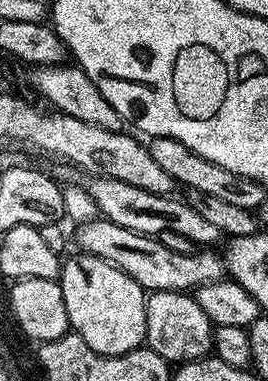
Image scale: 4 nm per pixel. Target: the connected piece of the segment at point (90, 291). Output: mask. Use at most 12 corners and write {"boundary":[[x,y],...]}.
{"boundary":[[81,252],[58,278],[71,332],[104,357],[141,348],[146,290]]}

